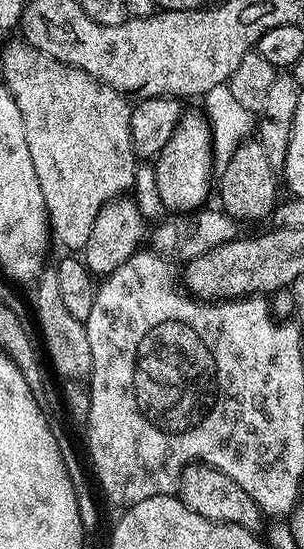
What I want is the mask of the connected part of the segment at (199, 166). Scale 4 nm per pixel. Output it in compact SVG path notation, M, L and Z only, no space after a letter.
M197 111L183 113L174 135L170 136L154 162L153 170L161 205L174 214L192 214L201 209L207 203L205 201L210 192L212 165L212 131L207 119Z

